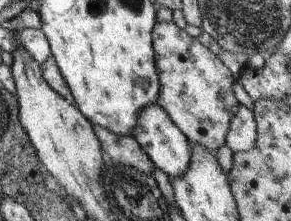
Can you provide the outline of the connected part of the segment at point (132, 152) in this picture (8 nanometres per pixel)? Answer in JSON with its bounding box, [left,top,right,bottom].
[92,123,152,175]

